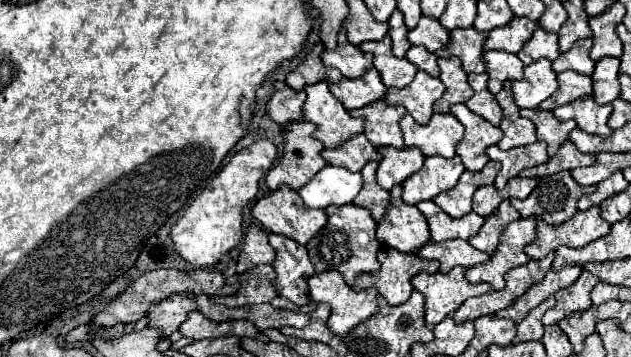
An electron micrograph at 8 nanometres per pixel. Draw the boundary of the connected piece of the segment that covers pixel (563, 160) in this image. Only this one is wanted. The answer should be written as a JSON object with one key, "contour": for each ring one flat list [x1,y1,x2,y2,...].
{"contour":[[570,140,562,144,562,148,558,150,558,154,554,158,550,158,546,164,540,164,536,168,526,168,520,176,522,178,544,178,544,176,552,176,556,172,562,170,574,170,578,166,592,166,596,162,596,156,592,154,582,154]]}

